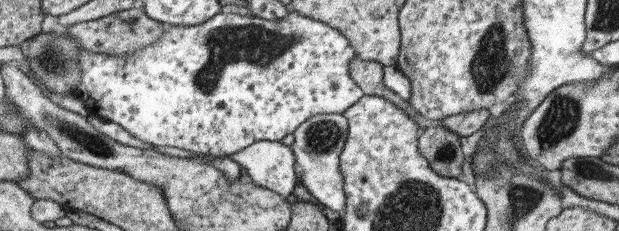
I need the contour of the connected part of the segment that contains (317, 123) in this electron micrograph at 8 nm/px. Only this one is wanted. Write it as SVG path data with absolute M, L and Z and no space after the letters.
M342 114L314 115L300 123L292 132L294 140L289 146L294 162L300 167L300 184L320 204L332 212L344 212L344 181L340 175L339 155L347 135L347 120Z

